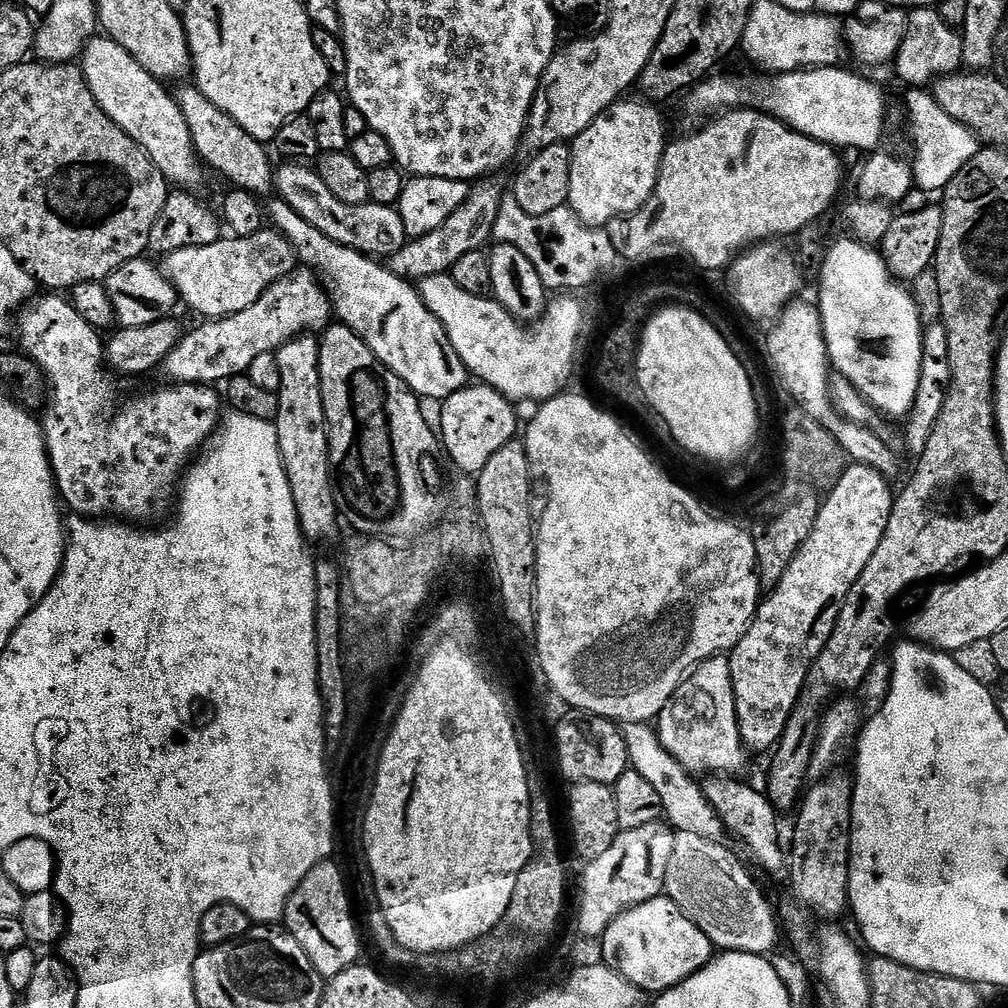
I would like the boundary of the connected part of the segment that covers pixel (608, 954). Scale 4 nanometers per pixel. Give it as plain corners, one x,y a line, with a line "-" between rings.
666,894
636,904
608,927
602,937
603,963
626,978
641,993
659,994
678,986
714,959
711,939
678,910

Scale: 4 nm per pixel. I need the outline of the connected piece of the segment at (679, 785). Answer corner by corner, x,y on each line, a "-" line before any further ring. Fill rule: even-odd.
629,724
626,735
631,767
642,774
642,778
646,778
646,782
650,782
658,790
658,794
662,794
667,823
682,834
695,834
697,838
723,841
726,829
714,806
706,798
703,787
699,783
695,784
692,781
695,780
693,773
681,766
662,746
657,729
648,724

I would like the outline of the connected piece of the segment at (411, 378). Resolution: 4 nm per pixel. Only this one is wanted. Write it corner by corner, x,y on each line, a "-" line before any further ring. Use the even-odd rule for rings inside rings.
272,199
267,201
266,216
271,223
272,220
276,223
273,224
275,231
288,239
301,265
318,273
318,279
328,293
328,299
334,309
335,319
357,332
366,342
366,346
370,346
377,361
381,365
385,364
388,372
398,374
398,378
405,380
417,396
429,396
430,399
436,400
435,402
442,402
450,394
466,387
470,380
468,367
464,365
462,358
458,358
458,350
454,350
440,319
425,306
419,291
409,281
403,276
397,276
391,267
384,265
383,268
379,259
365,256
363,252
326,238
322,230
310,226
310,222
306,222
306,218
302,218
298,210
294,210
294,206
290,206
285,200

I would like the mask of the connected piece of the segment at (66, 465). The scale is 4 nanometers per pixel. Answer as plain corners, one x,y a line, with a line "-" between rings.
41,295
33,299
18,313
19,347
23,355
31,356
44,371
50,389
50,399
42,412
42,427
59,499
67,507
69,504
76,511
73,513
80,518
144,516
151,510
152,503
175,482
176,475
178,480
185,471
186,465
193,459
192,451
215,433
222,419
221,393
219,396
215,387
199,384
168,386
172,388
146,400
132,401
109,424
103,424
100,419
108,408
108,384
104,381
106,368
102,361
106,356
106,348
102,340
100,344
101,333
88,325
86,318
74,310
71,302
60,297
63,295
44,295
48,296

